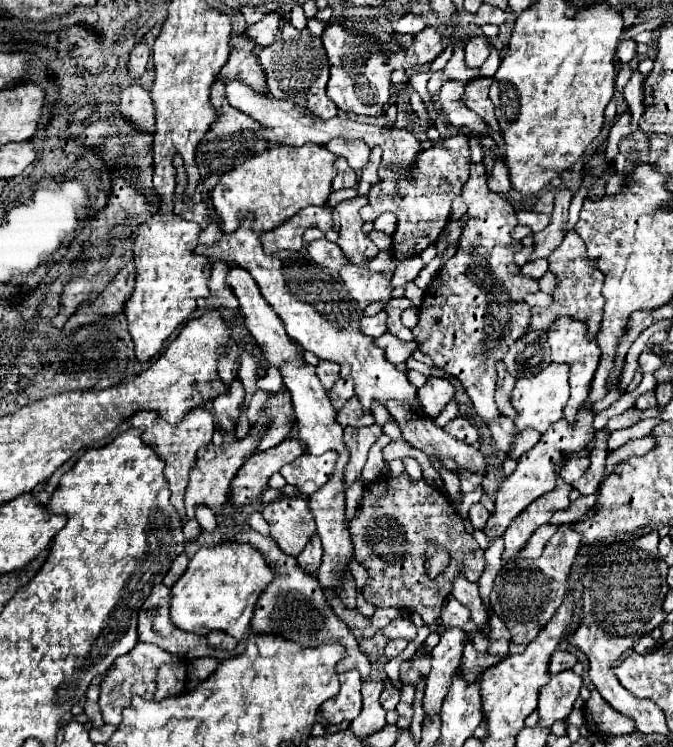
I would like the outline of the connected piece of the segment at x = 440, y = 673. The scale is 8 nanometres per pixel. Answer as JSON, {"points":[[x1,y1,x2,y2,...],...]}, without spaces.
{"points":[[449,627,441,633,441,641,431,651,433,663,431,663,431,673,429,673,427,685,425,685,425,697,423,697,425,721,429,717,439,715,443,697,447,695,453,673,459,667,465,641,467,641,467,633,463,629]]}

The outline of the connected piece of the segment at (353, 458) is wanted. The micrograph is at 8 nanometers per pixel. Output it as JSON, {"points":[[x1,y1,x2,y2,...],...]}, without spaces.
{"points":[[371,425,371,427,363,427,363,429,347,429,343,435,345,447,349,451,349,461,343,473,343,485,345,489,361,475,363,465,367,461,367,451,369,447,381,437,381,427,379,425]]}

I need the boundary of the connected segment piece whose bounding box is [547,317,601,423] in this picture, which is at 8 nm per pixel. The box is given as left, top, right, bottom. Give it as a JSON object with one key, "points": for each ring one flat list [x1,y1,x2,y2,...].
{"points":[[559,317,559,319,555,319,555,323,547,331,547,341,551,345,551,361,569,363,571,365,571,373,569,373,571,397,569,397,567,409,573,411,571,413,573,419,567,419,567,421,573,423,575,415,577,415,577,409,581,407,581,403,589,395,589,385,591,385,593,373,597,369,597,363,599,363,599,357,601,357,601,349,597,345,595,337,593,339,587,337,587,321,579,321,579,319,573,319,573,317]]}

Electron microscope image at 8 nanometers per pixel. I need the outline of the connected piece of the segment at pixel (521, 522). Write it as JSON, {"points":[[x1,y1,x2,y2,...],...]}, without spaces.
{"points":[[557,475,556,486,551,493,541,495,527,509,523,509,519,517,515,517,511,521,511,525,507,527,507,531,503,535,505,551,519,551,519,549,523,549,523,543,529,541,529,537,533,535,533,531,539,525,549,523,555,511,567,509,571,503,569,495,572,489,570,484]]}

